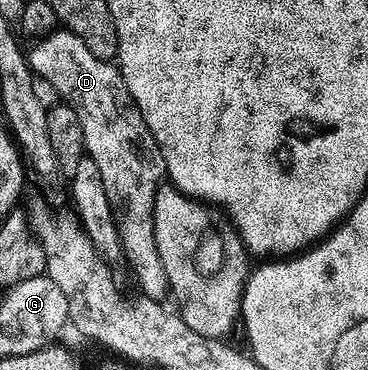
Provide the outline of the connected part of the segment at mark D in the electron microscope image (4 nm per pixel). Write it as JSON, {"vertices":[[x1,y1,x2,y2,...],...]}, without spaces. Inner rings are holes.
{"vertices":[[56,31,51,35,35,42,36,50,31,51,31,66,35,76,45,77,58,91,60,101,68,105,77,113,78,122,84,136,84,153,94,159,102,184,106,189,106,198,112,208,113,219,116,221,118,239,123,260,128,260,128,269,136,280,141,294,158,302,163,302,169,296,166,271,162,271,162,258,158,255,158,243,154,239,154,199,165,180,164,160,162,151,150,135,150,127,146,127,146,119,138,111,126,83,122,79,119,68,113,62,98,59,78,39,78,35,67,31]]}

